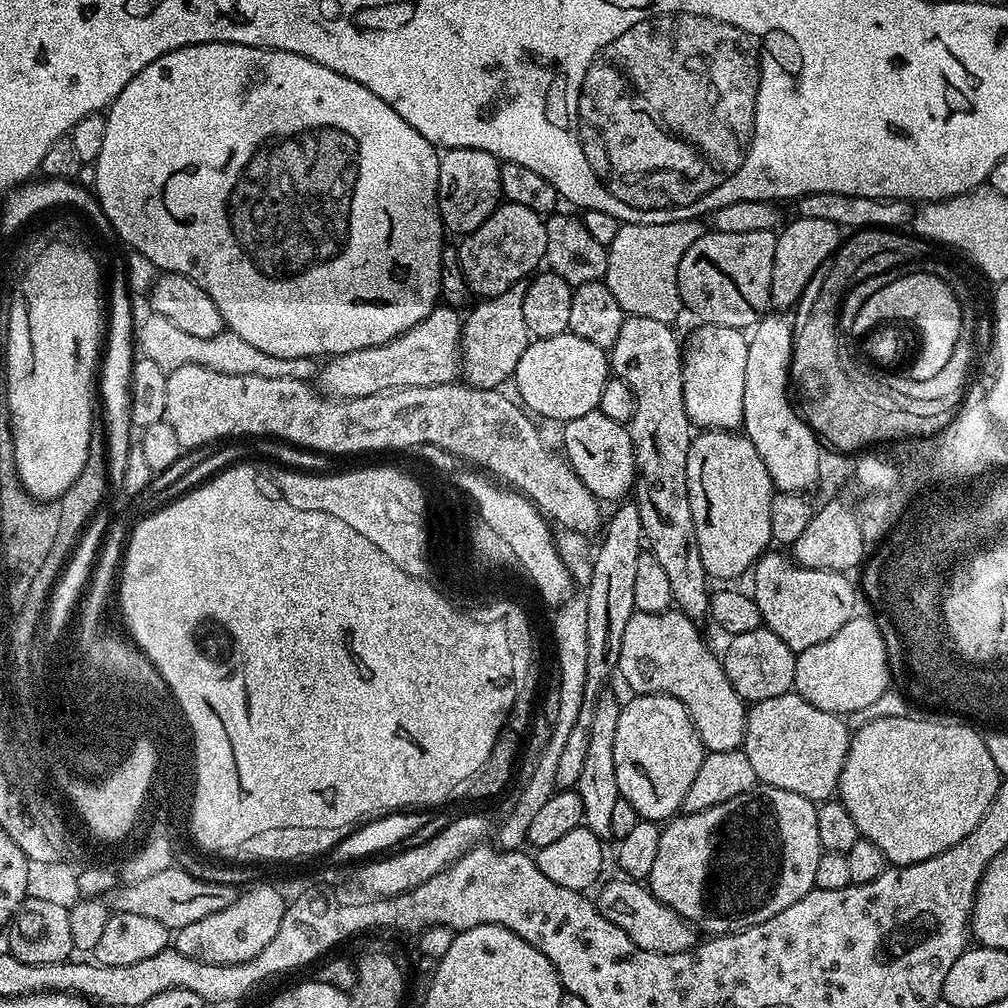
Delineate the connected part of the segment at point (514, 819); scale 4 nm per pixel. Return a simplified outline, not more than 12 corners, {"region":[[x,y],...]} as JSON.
{"region":[[587,595],[555,609],[557,716],[546,750],[496,832],[520,850],[558,791],[555,771],[586,690]]}

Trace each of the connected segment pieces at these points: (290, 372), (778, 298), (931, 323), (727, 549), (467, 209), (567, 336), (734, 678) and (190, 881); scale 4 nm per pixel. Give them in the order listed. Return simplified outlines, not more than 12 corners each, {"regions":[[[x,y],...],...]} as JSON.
{"regions":[[[148,314],[139,355],[170,373],[197,364],[222,374],[313,381],[313,358],[274,358],[227,330],[194,338]],[[800,216],[779,229],[772,304],[795,309],[842,243],[842,228]],[[926,272],[862,302],[850,328],[909,320],[920,331],[910,375],[938,374],[954,354],[959,302]],[[739,431],[686,454],[698,554],[713,581],[773,543],[770,470]],[[473,148],[439,153],[436,205],[469,236],[502,203],[500,165]],[[566,331],[529,342],[515,395],[567,422],[599,409],[609,353]],[[761,626],[731,637],[726,678],[745,702],[793,691],[797,653]],[[174,864],[121,885],[111,907],[172,932],[228,908],[233,885]]]}

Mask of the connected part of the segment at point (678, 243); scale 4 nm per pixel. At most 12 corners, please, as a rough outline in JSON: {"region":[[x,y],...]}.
{"region":[[699,219],[621,223],[604,275],[624,313],[672,324]]}

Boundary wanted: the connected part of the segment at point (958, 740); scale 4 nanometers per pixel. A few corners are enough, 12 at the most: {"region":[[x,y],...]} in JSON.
{"region":[[970,725],[851,733],[838,799],[889,865],[950,850],[1001,779]]}

